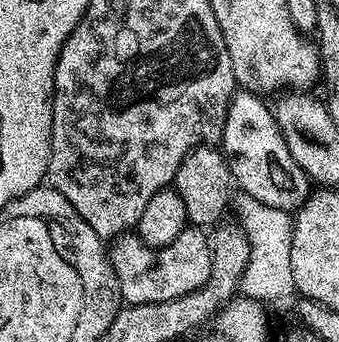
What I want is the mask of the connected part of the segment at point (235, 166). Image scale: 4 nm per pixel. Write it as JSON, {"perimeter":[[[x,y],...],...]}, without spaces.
{"perimeter":[[[244,89],[238,90],[234,94],[233,100],[229,102],[229,108],[227,109],[225,128],[221,134],[219,147],[228,158],[232,182],[236,186],[238,183],[244,194],[255,197],[255,201],[259,201],[263,205],[271,205],[271,209],[283,209],[293,213],[309,198],[311,180],[308,175],[303,173],[303,169],[299,169],[299,165],[295,165],[295,161],[283,141],[281,130],[275,121],[270,104],[262,96],[254,95],[252,91]]]}

